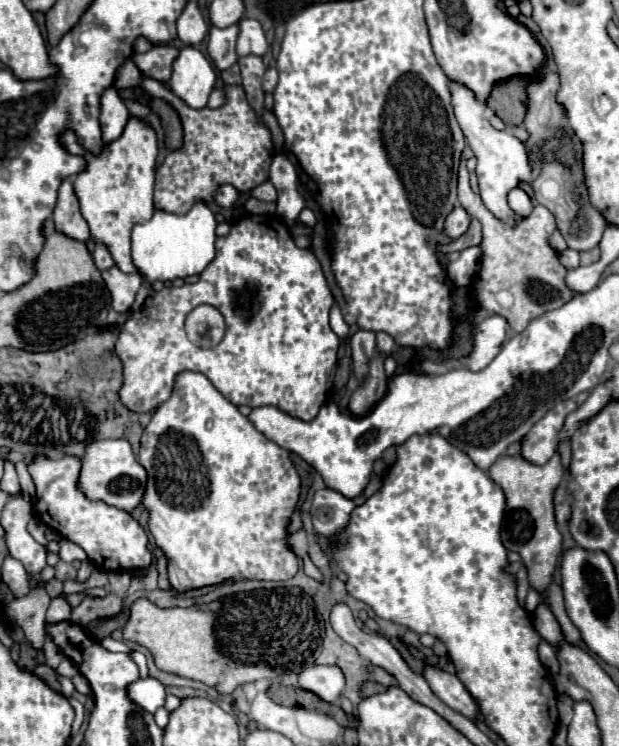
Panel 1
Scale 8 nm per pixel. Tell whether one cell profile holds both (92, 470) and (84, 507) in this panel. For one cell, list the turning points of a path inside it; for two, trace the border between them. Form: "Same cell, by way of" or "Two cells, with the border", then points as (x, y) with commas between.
Two cells, with the border (82, 457), (82, 471), (79, 477), (79, 487), (82, 489), (82, 492), (92, 500), (101, 500), (110, 506), (115, 506), (120, 510), (130, 513)

